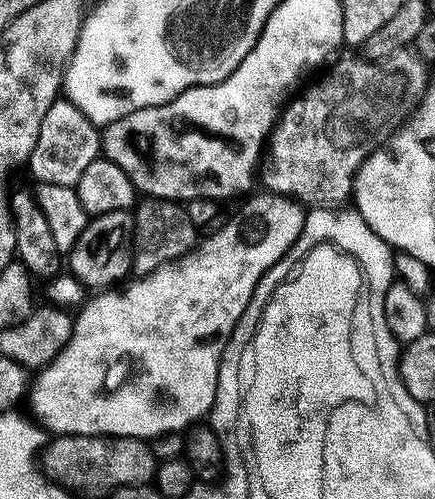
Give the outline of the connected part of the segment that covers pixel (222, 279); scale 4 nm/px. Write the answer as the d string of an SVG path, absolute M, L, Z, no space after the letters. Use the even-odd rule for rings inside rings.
M256 192L254 195L248 196L242 202L244 205L230 214L228 223L221 231L196 245L190 253L186 253L185 256L179 258L177 263L163 265L160 269L154 269L145 277L132 280L133 283L128 289L120 288L118 291L96 292L92 296L95 298L92 299L91 303L89 301L83 308L78 310L78 313L80 312L79 317L77 313L74 318L75 326L71 332L71 339L66 348L50 364L38 370L36 377L39 378L36 381L34 378L33 386L29 391L29 402L31 401L32 409L30 412L34 414L38 424L42 425L44 430L55 435L72 433L73 435L89 435L90 437L154 439L166 433L183 433L196 423L202 422L210 414L213 407L214 391L217 390L217 383L219 382L219 360L223 350L225 350L226 341L233 335L245 307L248 307L250 297L253 295L254 288L257 287L258 280L265 275L267 269L273 267L286 255L303 226L304 206L292 201L290 197L282 197L279 193L262 192Z

